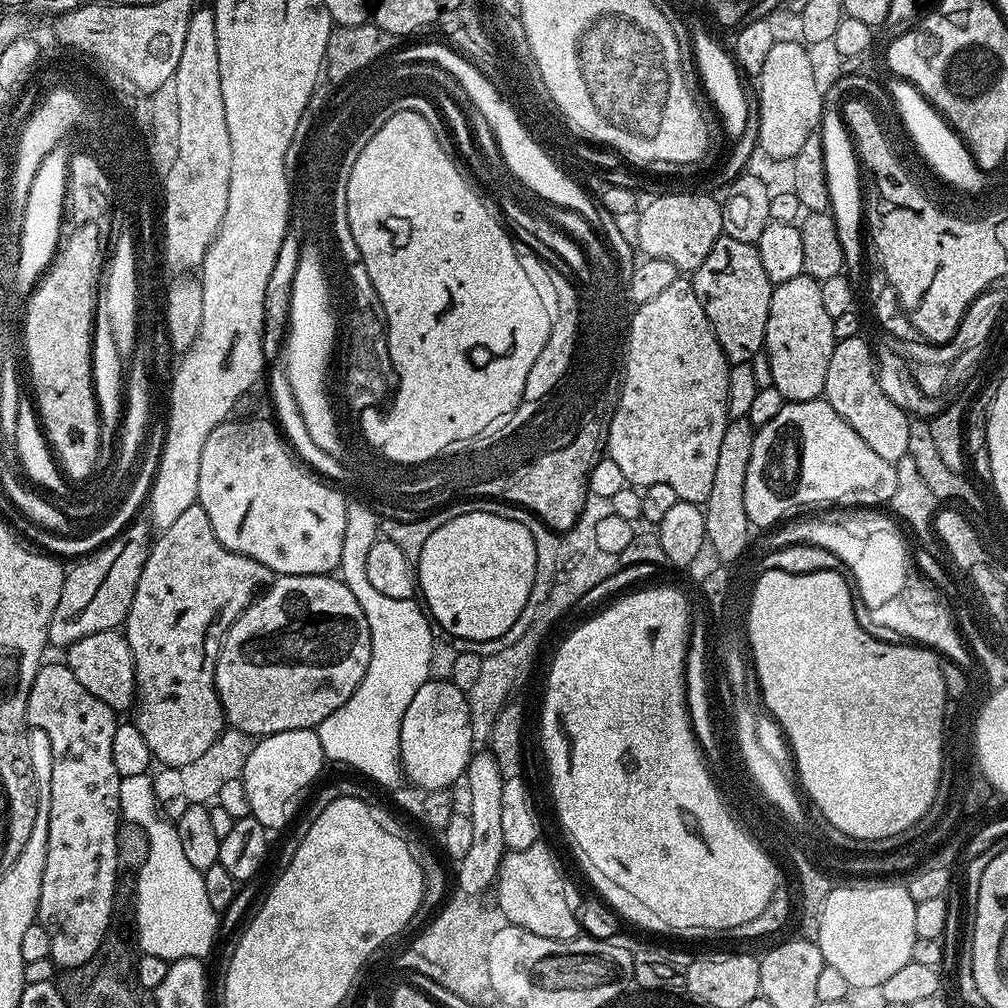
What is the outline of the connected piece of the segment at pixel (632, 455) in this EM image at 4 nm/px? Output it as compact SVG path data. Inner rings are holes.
M688 278L676 279L667 290L662 290L662 294L650 298L650 302L639 305L633 311L630 331L632 335L630 370L640 366L640 380L644 382L642 384L642 394L644 394L644 426L642 424L622 424L622 401L619 400L614 418L608 424L607 459L618 462L618 467L622 470L625 481L629 485L645 489L652 484L666 484L674 489L677 500L685 500L691 504L703 505L714 486L714 469L718 466L718 449L722 446L722 434L726 434L726 426L730 419L728 407L726 406L726 386L728 385L730 362L724 357L722 346L718 346L718 338L706 318L706 310L702 310L702 302L698 302L698 294L694 294L694 286L691 279Z

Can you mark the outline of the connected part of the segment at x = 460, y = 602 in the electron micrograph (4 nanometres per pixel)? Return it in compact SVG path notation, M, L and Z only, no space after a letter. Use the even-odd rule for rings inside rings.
M495 510L462 514L462 518L455 522L446 522L440 526L422 548L422 562L414 565L418 592L421 597L428 592L422 598L423 603L431 619L437 625L440 623L449 637L459 634L462 638L482 638L502 634L521 623L523 610L529 607L533 599L536 587L535 556L534 539L523 520L508 514L499 516Z

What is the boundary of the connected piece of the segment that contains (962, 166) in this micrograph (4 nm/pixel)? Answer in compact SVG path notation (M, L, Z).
M893 76L888 80L886 87L897 110L897 117L912 141L913 147L937 179L946 184L950 180L958 180L954 186L964 192L980 192L986 189L992 182L989 177L991 175L985 169L980 169L974 162L967 144L953 130L952 125L908 80Z

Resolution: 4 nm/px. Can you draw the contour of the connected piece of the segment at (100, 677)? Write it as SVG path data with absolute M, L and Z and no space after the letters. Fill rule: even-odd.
M116 630L92 633L68 646L66 654L68 669L72 671L74 678L78 678L78 682L82 682L82 686L86 686L86 690L90 690L90 694L94 694L94 698L102 698L102 702L106 702L106 706L110 706L117 714L123 714L127 708L129 711L133 707L136 698L136 671L128 639L123 634Z

